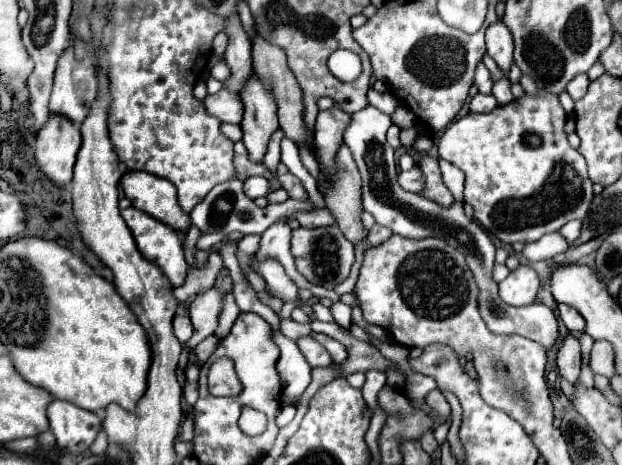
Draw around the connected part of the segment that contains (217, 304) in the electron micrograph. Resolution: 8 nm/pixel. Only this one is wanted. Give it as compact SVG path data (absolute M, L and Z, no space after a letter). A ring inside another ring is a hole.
M211 287L205 293L195 297L195 301L189 307L189 315L191 315L191 323L193 323L193 337L185 343L185 347L195 349L205 337L215 333L223 295L225 293L221 289Z

